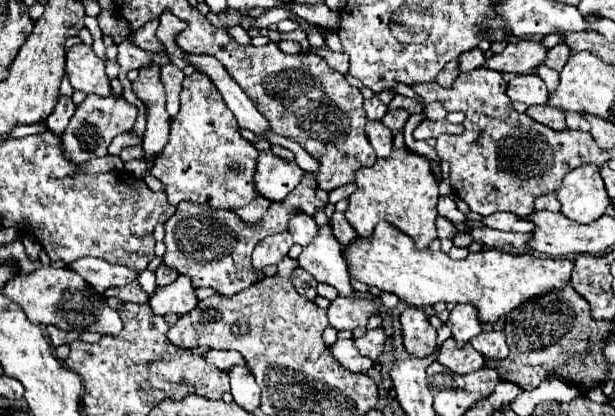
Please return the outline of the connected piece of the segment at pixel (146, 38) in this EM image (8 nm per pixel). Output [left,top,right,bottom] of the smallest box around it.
[131,20,165,54]

